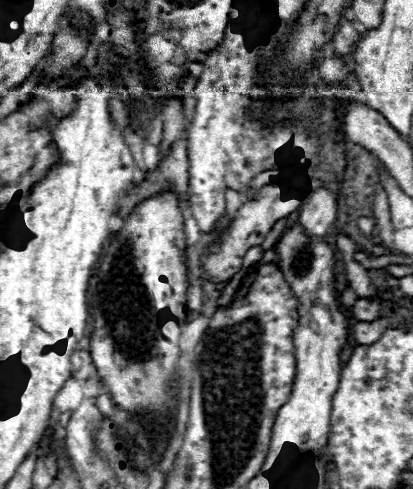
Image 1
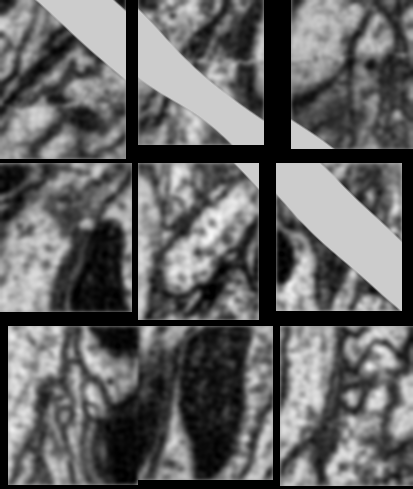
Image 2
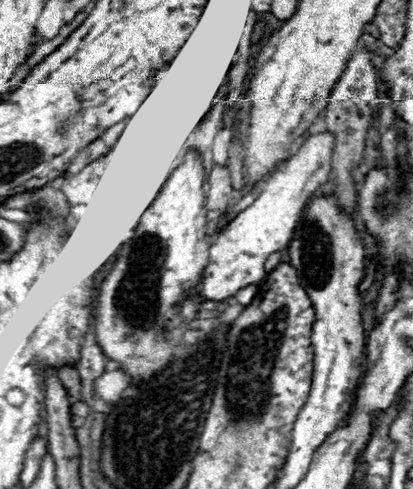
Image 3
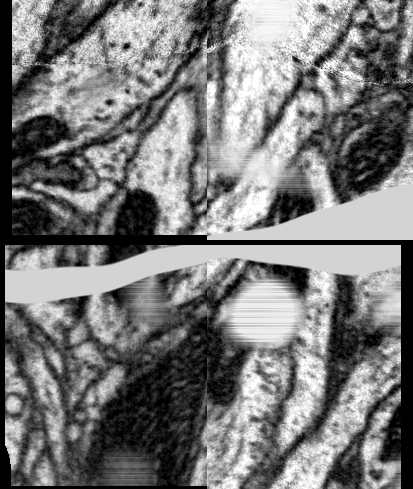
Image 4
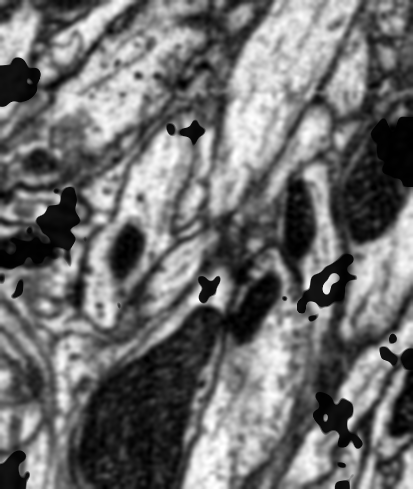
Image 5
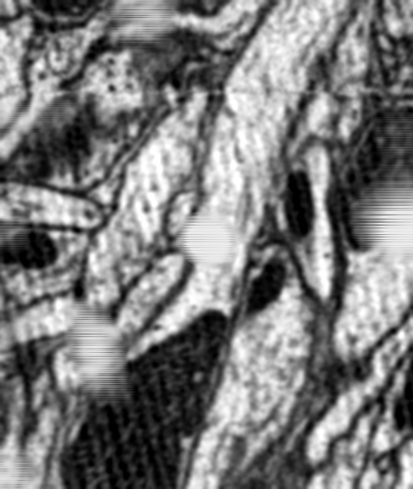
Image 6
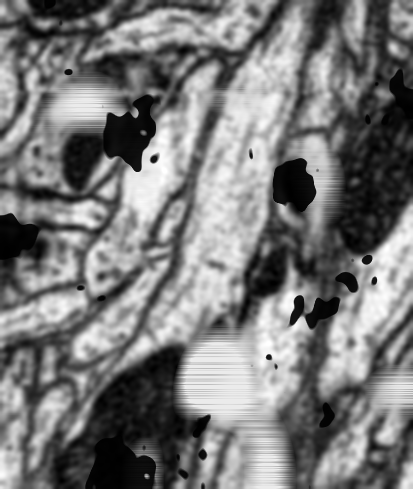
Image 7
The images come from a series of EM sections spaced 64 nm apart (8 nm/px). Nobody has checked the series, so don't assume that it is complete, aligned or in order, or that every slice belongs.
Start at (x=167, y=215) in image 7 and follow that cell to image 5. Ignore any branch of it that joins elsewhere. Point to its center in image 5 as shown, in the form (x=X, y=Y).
(x=189, y=207)

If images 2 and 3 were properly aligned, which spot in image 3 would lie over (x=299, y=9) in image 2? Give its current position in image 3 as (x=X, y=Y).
(x=280, y=45)

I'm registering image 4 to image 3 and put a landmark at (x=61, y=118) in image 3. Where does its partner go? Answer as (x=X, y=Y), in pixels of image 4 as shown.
(x=86, y=98)

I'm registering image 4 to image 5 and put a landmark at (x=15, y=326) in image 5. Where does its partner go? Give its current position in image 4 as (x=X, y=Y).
(x=21, y=335)

